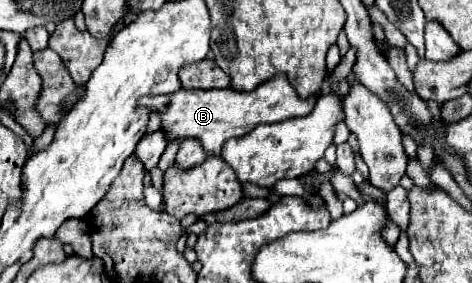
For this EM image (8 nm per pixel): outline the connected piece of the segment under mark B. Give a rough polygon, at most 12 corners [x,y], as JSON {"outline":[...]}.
{"outline":[[285,74],[251,92],[177,90],[141,98],[167,140],[219,156],[259,124],[307,116]]}

